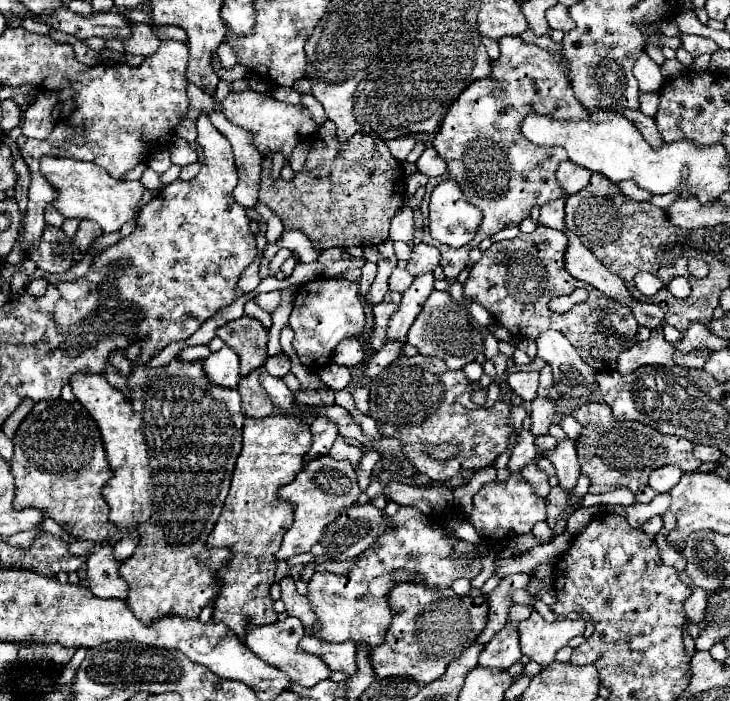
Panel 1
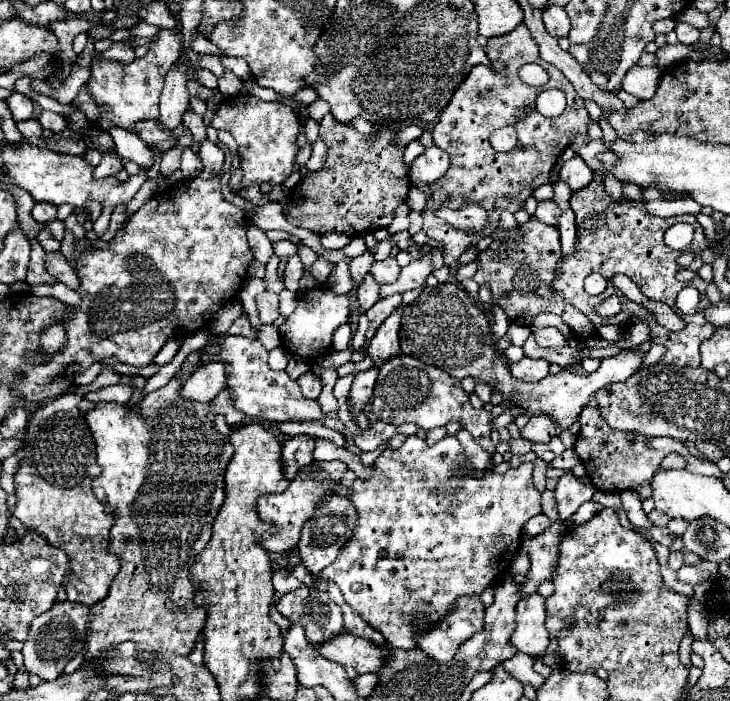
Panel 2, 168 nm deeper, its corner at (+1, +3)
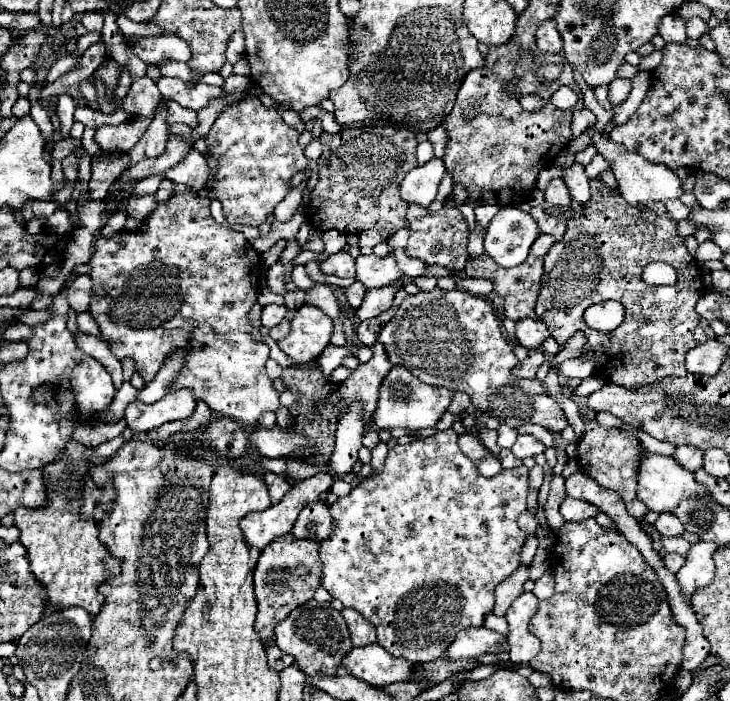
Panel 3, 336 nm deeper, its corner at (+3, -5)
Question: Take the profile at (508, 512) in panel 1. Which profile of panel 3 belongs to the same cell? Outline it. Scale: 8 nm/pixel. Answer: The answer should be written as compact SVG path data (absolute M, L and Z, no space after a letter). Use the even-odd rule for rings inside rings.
M452 429L438 431L432 437L412 441L408 445L396 445L388 451L388 457L384 461L384 467L378 473L372 473L346 495L338 497L336 503L330 505L330 513L336 521L336 531L320 545L320 561L322 561L322 581L320 585L334 597L340 599L344 607L356 609L360 615L364 615L380 635L380 645L394 657L404 657L410 663L426 663L436 661L444 655L444 649L452 643L456 633L464 627L476 625L480 627L484 623L484 615L488 615L494 609L494 591L496 587L512 575L520 567L520 549L526 541L526 533L518 527L518 517L526 511L526 499L528 499L528 467L516 467L516 469L502 469L500 475L486 479L478 475L474 463L460 451L458 447L458 435Z

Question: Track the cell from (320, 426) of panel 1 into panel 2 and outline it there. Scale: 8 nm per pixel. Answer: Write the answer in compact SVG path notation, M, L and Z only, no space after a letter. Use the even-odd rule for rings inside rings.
M296 435L282 445L282 467L288 481L294 479L294 475L302 467L314 461L312 451L314 451L314 439L308 435Z

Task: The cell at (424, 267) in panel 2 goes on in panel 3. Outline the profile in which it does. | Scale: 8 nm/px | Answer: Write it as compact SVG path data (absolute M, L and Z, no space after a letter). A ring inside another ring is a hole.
M404 275L400 279L396 279L392 285L386 285L386 287L378 287L378 289L368 289L366 291L366 297L364 297L364 305L360 305L360 309L356 311L358 319L364 321L364 319L372 319L376 315L380 315L382 311L386 311L394 297L396 297L396 291L398 289L404 289L406 283L414 283L412 277Z

